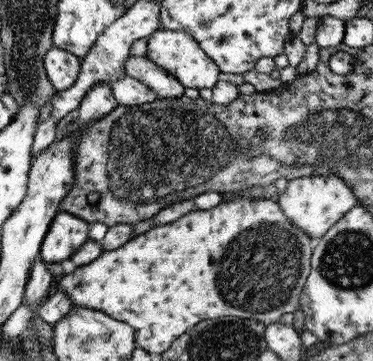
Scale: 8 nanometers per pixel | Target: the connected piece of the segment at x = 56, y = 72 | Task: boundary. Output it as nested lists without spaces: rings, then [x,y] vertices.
[[[51,47],[44,56],[46,75],[55,90],[71,88],[80,73],[81,58],[69,51]]]

